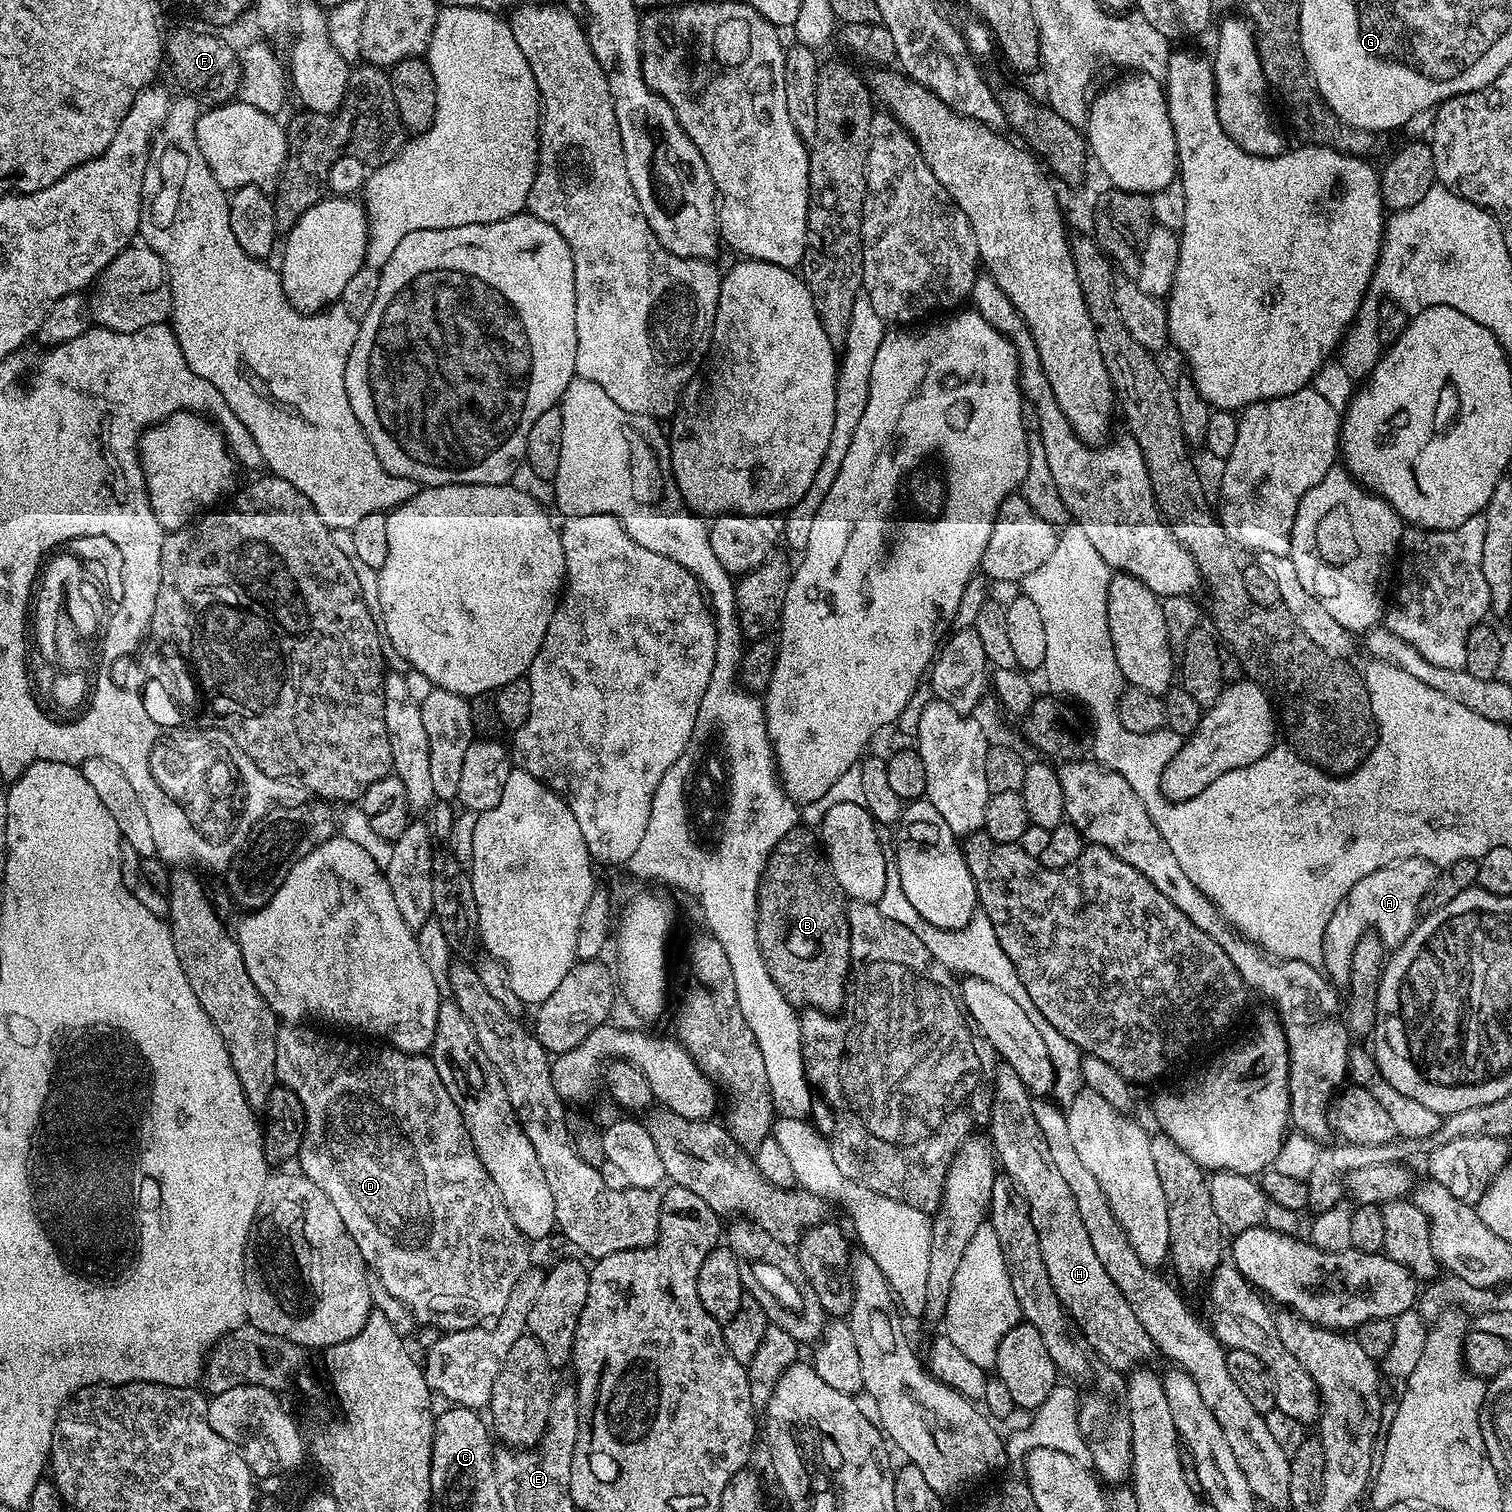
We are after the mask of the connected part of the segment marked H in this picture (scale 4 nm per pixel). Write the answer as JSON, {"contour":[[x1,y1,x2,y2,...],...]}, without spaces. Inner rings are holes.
{"contour":[[997,1063,992,1086,990,1143,999,1166,1005,1169,1008,1179,1028,1204,1042,1250,1042,1262,1046,1262,1046,1274,1050,1274,1050,1282,1063,1309,1072,1320,1076,1319,1085,1340,1104,1359,1101,1361,1107,1367,1131,1370,1151,1358,1154,1353,1152,1339,1146,1334,1142,1322,1138,1322,1134,1310,1130,1310,1130,1302,1122,1298,1122,1290,1114,1286,1114,1278,1106,1274,1106,1266,1098,1254,1094,1254,1090,1234,1086,1234,1086,1226,1082,1226,1082,1216,1078,1214,1070,1186,1066,1186,1048,1158,1032,1102,1033,1097,1022,1078,1014,1074,1009,1064]]}

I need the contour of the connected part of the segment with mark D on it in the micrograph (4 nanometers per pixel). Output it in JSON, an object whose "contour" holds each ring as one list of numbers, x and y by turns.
{"contour":[[284,1026,276,1033,276,1079,283,1087,294,1090,304,1107,304,1137,300,1139,299,1171,319,1186,330,1202,334,1202,338,1214,342,1214,342,1222,346,1222,350,1238,354,1238,365,1265,374,1273,375,1279,377,1276,381,1286,398,1303,405,1304,418,1319,437,1320,445,1324,445,1329,455,1330,471,1328,499,1316,506,1306,506,1298,510,1298,510,1290,514,1290,516,1283,533,1263,532,1252,528,1249,530,1241,522,1234,522,1230,518,1230,518,1226,514,1226,514,1218,510,1218,510,1210,506,1210,506,1202,502,1202,502,1193,498,1191,498,1186,494,1186,494,1178,490,1178,486,1166,482,1166,472,1139,468,1137,468,1127,464,1124,454,1098,450,1098,450,1090,446,1090,442,1078,438,1078,438,1070,431,1055,399,1052,397,1048,380,1042,355,1044,352,1040,327,1040,308,1028,311,1027]]}

